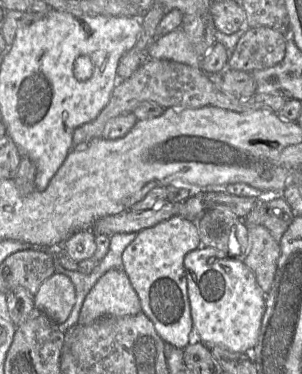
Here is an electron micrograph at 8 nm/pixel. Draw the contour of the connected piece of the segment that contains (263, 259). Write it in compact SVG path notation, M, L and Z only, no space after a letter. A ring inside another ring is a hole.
M264 226L246 227L249 251L243 263L254 273L259 288L266 295L274 283L281 249Z

